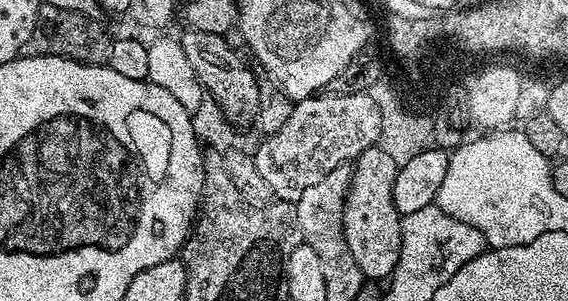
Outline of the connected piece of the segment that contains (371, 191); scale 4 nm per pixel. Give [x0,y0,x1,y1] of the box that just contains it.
[343,145,403,279]

